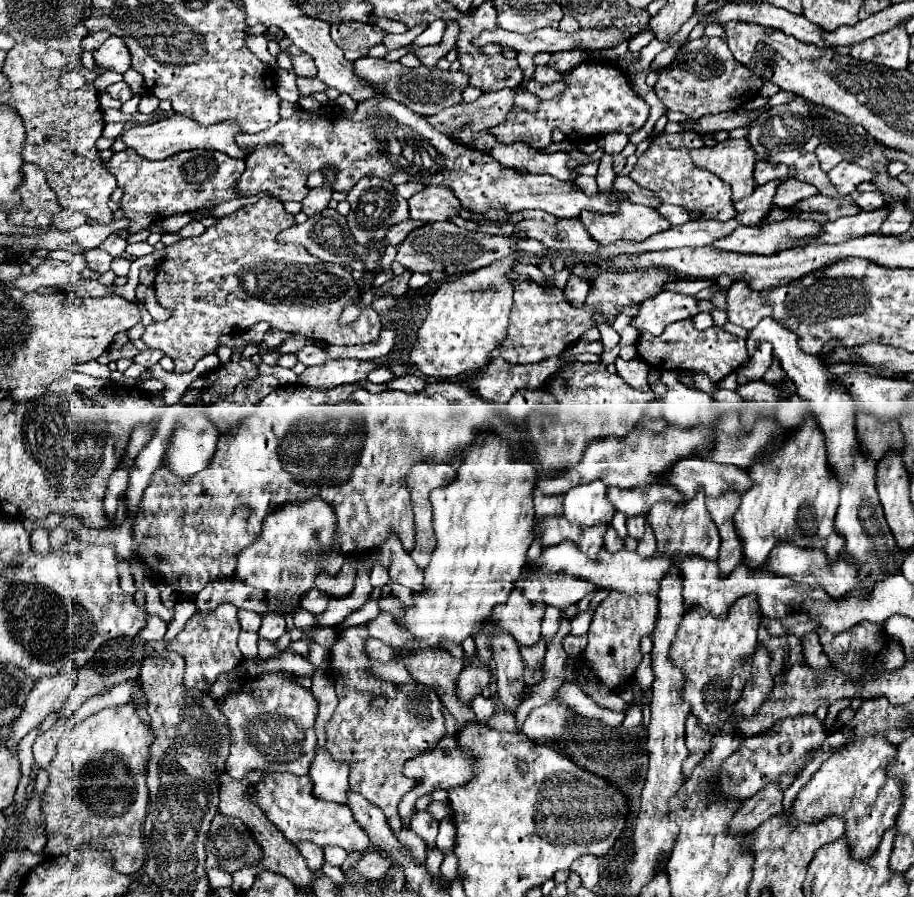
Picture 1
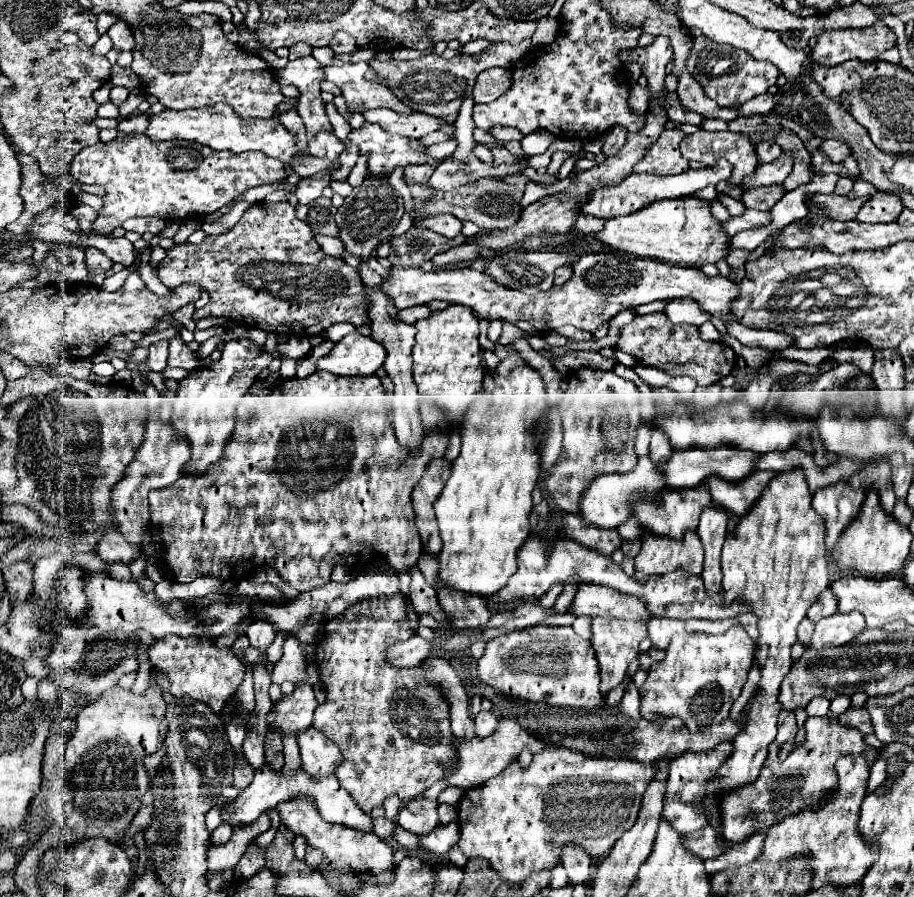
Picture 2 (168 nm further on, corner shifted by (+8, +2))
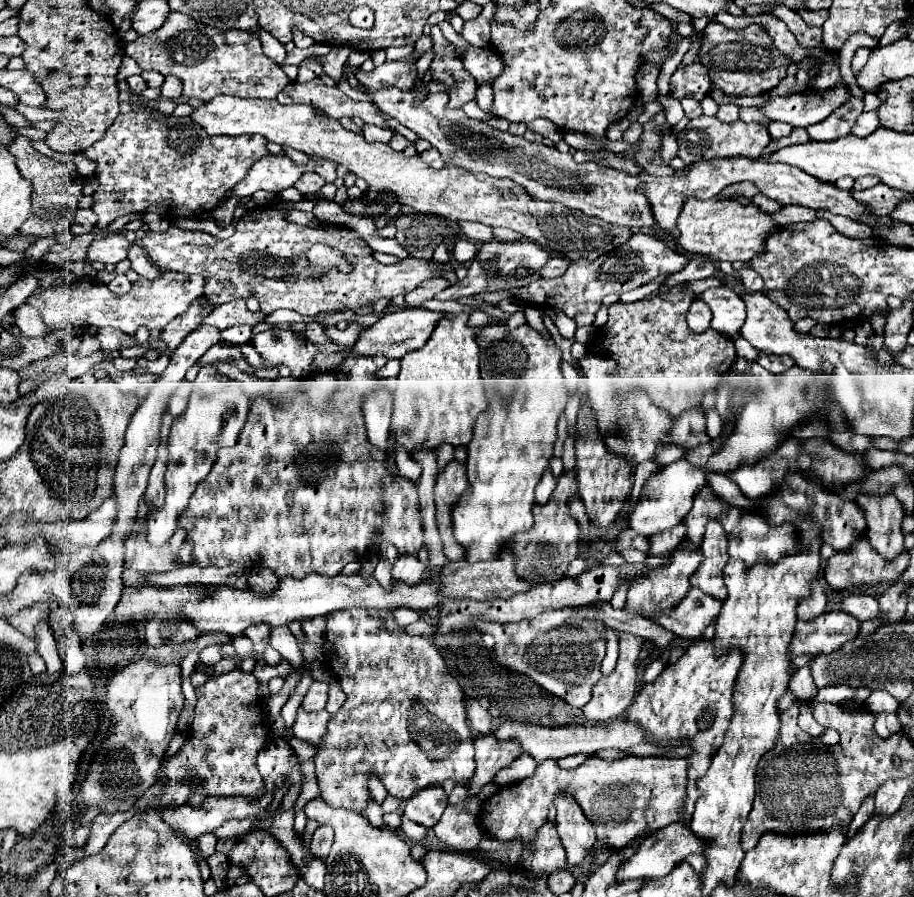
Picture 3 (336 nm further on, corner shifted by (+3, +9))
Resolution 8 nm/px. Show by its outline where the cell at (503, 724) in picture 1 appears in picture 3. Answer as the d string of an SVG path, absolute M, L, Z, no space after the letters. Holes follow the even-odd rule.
M475 699L467 701L467 717L469 717L469 723L471 723L473 731L477 731L477 733L489 733L491 731L493 717Z

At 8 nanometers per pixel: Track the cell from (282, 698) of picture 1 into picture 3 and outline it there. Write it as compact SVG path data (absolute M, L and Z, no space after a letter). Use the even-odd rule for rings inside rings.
M315 681L315 683L311 685L311 689L307 691L301 707L303 707L305 711L309 711L309 713L321 711L321 709L325 707L325 703L327 703L327 689L329 689L329 685L327 685L325 681Z

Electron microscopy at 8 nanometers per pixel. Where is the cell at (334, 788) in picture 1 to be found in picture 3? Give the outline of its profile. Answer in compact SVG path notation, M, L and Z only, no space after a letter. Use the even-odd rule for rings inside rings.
M299 709L297 721L293 725L293 735L303 739L303 741L313 743L315 747L319 747L323 737L327 735L327 719L329 719L327 711L305 713L303 709Z

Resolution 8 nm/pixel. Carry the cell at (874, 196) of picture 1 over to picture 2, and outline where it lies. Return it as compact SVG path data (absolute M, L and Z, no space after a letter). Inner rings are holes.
M858 178L856 182L854 182L854 188L850 190L850 198L858 198L858 196L864 196L864 194L876 194L876 188L872 186L872 184L868 184L866 180L862 180L862 178Z

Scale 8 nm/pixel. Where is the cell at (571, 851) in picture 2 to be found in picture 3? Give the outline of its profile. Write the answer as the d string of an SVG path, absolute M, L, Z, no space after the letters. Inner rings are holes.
M559 795L555 807L557 807L557 833L567 851L567 861L571 867L581 867L595 847L597 841L595 829L585 819L583 811L573 799L565 799L563 795Z

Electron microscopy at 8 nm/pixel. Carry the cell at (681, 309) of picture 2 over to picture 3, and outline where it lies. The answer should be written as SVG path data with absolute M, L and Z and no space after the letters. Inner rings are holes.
M711 287L701 295L695 295L695 299L703 301L711 309L711 329L729 337L739 333L745 321L745 305L731 287Z

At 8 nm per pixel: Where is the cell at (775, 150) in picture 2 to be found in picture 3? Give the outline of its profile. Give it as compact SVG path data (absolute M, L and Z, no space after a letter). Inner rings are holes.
M771 123L767 127L771 139L779 139L779 137L785 137L785 135L791 135L793 127L789 127L789 123Z

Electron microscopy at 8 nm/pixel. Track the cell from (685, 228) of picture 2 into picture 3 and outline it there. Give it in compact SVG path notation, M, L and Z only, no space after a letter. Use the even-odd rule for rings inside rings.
M687 197L683 203L683 209L677 219L679 235L673 237L671 233L665 233L659 225L651 227L653 231L661 233L661 239L667 243L679 245L687 255L703 255L713 261L751 261L757 253L765 249L765 237L771 231L779 231L781 227L771 221L767 213L761 213L755 205L739 205L733 199L693 199Z

